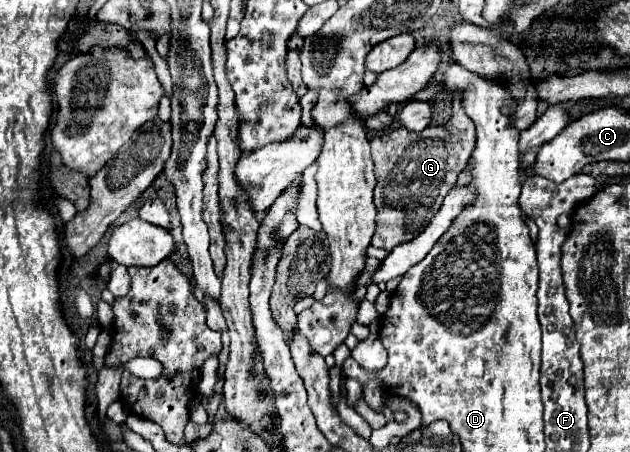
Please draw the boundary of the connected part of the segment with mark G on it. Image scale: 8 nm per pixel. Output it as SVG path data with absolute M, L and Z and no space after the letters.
M454 101L452 131L448 127L426 127L414 133L400 127L372 139L372 161L378 181L374 189L374 203L378 209L376 233L372 237L374 247L390 251L400 243L412 241L426 229L430 219L438 213L446 193L456 185L460 171L468 165L474 141L474 123L458 101Z

